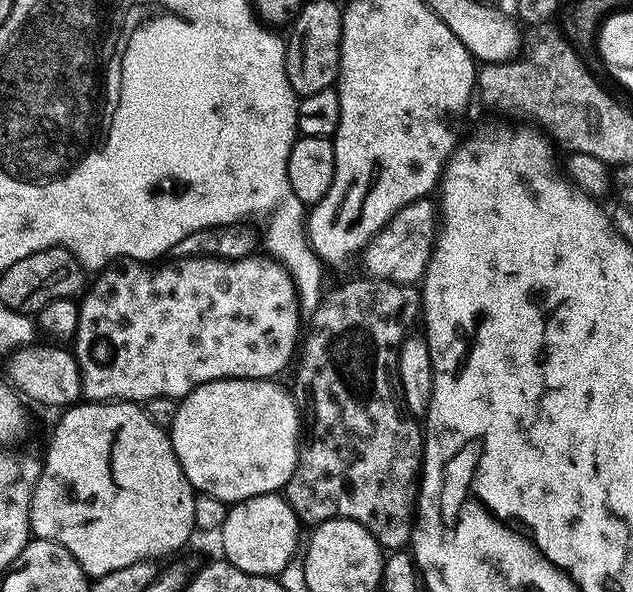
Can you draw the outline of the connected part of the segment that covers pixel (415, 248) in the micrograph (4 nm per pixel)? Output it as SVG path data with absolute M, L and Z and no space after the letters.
M431 199L414 201L407 205L375 237L367 257L367 269L375 279L388 279L396 283L415 283L422 278L431 264L437 242L437 230L441 225L441 213Z

